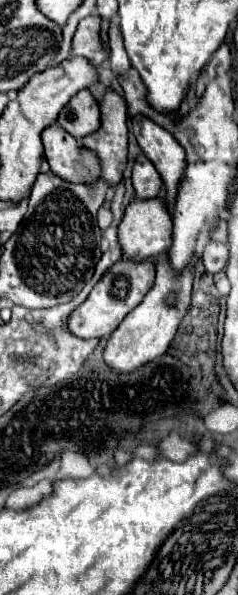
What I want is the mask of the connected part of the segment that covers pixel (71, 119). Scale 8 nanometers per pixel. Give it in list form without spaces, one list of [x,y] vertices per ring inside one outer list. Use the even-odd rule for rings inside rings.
[[[89,90],[77,92],[61,110],[57,124],[75,138],[83,138],[89,132],[99,130],[99,102]]]

